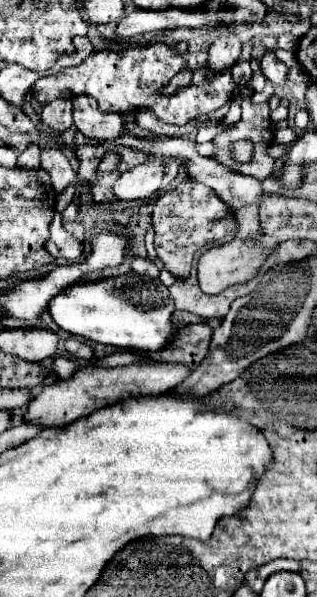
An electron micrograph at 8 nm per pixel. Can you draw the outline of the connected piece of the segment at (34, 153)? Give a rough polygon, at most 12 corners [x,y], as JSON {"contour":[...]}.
{"contour":[[36,143],[28,147],[18,157],[22,169],[40,167],[40,147]]}

